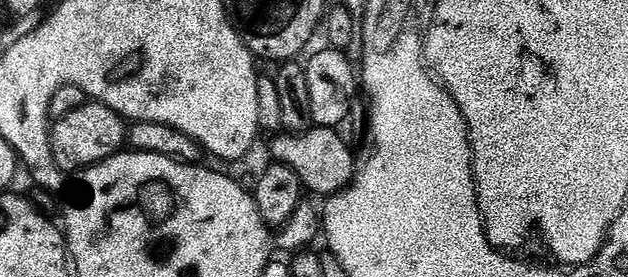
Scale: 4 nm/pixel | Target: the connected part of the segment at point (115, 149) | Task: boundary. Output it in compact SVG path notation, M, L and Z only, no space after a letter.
M97 103L81 105L76 111L57 118L50 131L50 150L56 163L67 175L77 174L92 165L107 161L116 153L123 152L127 141L127 122L107 105Z

